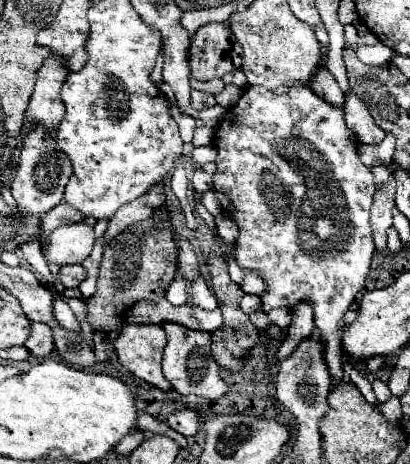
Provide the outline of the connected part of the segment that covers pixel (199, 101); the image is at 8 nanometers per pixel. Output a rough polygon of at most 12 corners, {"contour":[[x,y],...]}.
{"contour":[[191,91],[191,107],[205,109],[215,105],[215,95]]}

